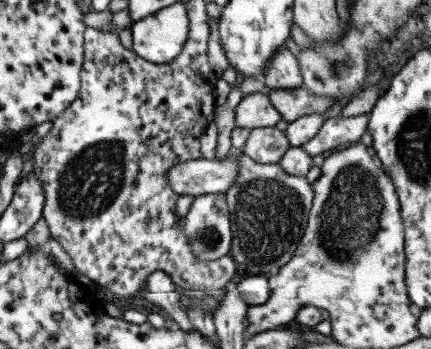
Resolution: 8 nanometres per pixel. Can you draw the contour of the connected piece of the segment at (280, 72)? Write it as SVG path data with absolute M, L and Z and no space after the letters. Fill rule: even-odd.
M286 47L280 48L268 61L262 81L268 89L292 89L303 86L297 58Z

